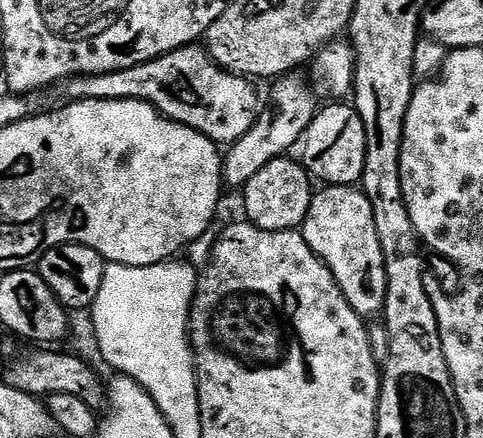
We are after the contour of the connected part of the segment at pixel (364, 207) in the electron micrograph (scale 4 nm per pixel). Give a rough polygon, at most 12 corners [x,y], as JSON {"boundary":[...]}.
{"boundary":[[359,187],[313,195],[304,241],[353,310],[384,311],[388,279]]}

